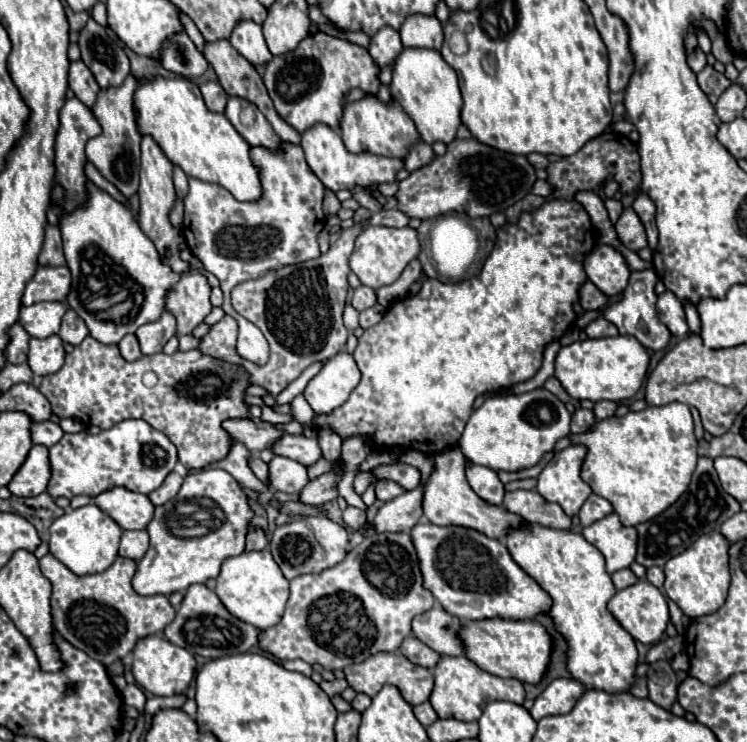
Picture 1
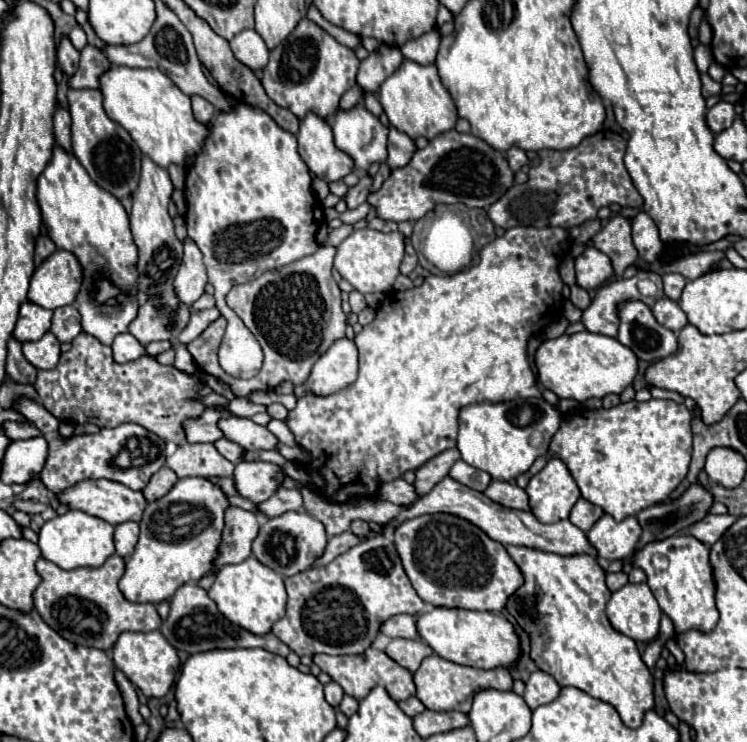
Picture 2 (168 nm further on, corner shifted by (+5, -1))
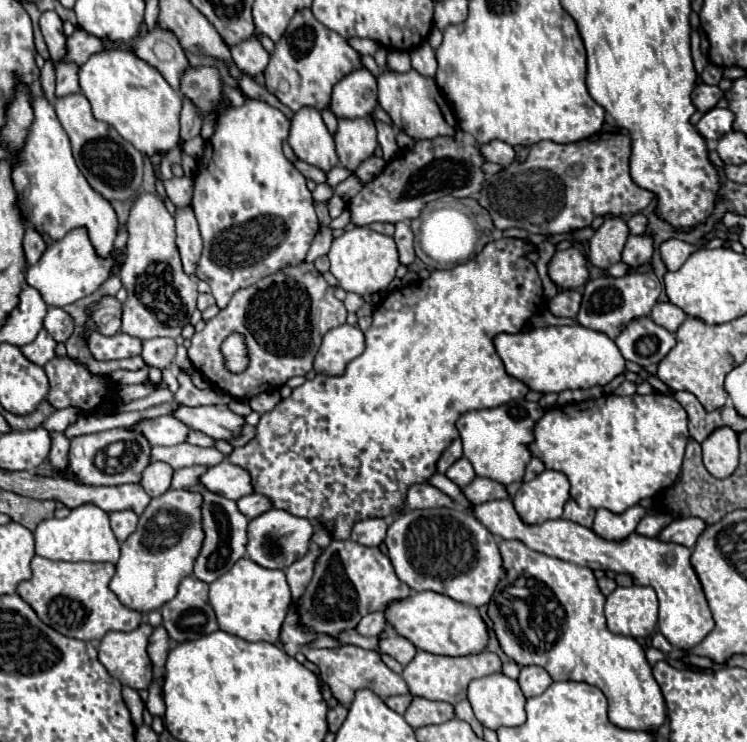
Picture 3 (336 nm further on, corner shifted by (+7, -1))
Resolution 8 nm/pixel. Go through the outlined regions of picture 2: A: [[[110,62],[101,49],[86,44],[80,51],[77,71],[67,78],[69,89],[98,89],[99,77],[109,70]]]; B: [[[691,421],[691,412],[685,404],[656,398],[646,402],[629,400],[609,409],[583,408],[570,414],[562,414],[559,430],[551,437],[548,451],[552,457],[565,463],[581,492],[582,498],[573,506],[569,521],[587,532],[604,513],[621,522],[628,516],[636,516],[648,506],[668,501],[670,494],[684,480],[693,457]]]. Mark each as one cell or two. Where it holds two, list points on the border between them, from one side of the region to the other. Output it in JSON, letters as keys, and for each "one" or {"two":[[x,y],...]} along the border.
{"A":"one","B":{"two":[[582,497],[597,505],[604,512]]}}

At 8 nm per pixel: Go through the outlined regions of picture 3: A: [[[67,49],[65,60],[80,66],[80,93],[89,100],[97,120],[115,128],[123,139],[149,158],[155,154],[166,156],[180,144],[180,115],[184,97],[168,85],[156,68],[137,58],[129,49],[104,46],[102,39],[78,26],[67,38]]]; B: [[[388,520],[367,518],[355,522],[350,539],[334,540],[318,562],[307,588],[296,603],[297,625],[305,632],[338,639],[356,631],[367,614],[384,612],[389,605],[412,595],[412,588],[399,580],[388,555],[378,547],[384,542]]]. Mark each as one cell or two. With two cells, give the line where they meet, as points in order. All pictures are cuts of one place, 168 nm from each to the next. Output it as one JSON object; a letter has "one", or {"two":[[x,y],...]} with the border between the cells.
{"A":{"two":[[109,48],[93,53],[80,66]]},"B":{"two":[[349,539],[364,545],[377,547]]}}

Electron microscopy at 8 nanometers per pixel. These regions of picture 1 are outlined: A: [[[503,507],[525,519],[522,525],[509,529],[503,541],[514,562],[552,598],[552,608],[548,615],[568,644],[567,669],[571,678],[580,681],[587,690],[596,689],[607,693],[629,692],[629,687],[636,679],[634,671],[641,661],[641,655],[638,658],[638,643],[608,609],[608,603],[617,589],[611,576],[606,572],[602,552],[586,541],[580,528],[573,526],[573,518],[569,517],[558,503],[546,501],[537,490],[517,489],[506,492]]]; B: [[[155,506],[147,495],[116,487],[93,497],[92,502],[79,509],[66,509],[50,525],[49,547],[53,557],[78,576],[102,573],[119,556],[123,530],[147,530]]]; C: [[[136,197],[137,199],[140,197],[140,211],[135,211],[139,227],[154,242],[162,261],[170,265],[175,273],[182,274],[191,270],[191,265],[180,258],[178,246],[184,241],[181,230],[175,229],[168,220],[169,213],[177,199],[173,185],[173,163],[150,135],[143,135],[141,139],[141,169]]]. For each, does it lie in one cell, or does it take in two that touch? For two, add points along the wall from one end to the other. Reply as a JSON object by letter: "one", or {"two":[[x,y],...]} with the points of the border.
{"A":{"two":[[525,521],[543,524],[551,528],[574,528]]},"B":{"two":[[92,502],[108,515],[123,529]]},"C":"one"}

